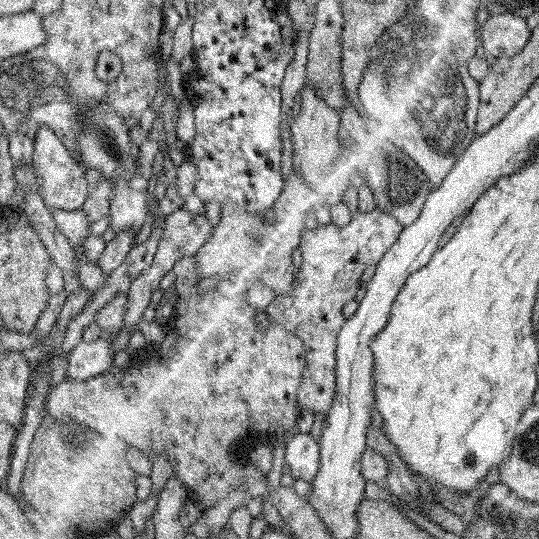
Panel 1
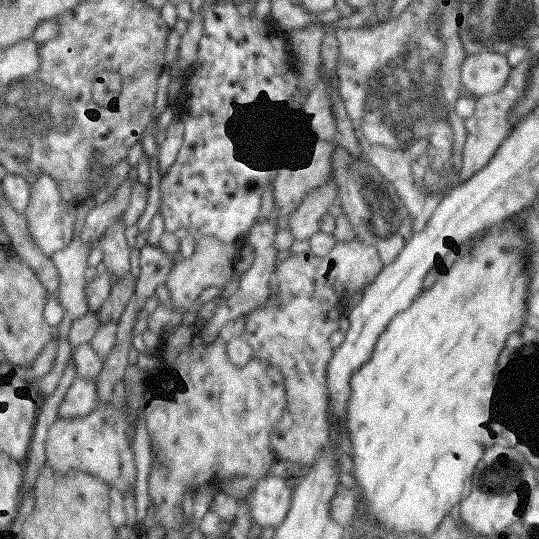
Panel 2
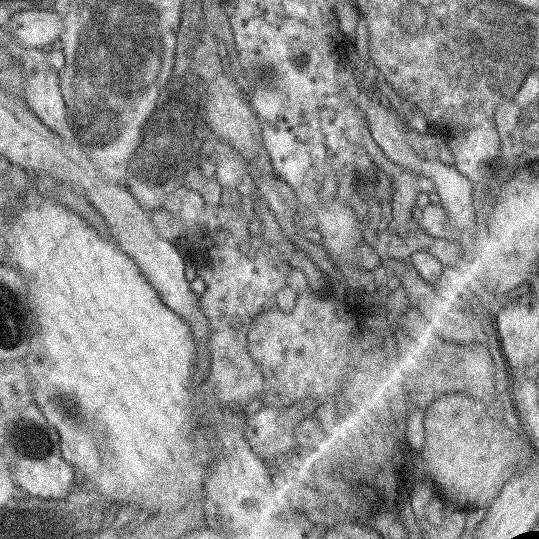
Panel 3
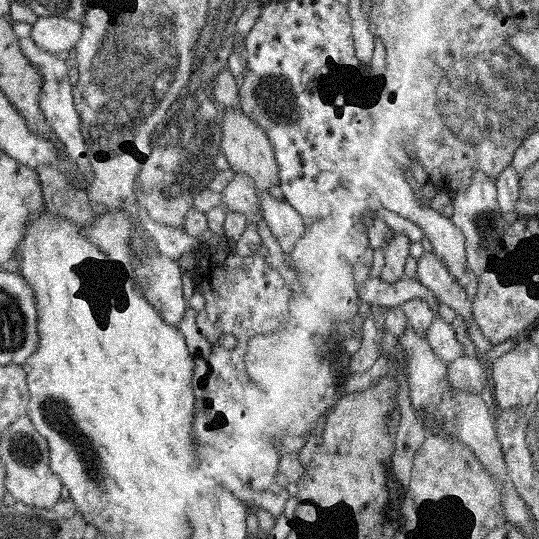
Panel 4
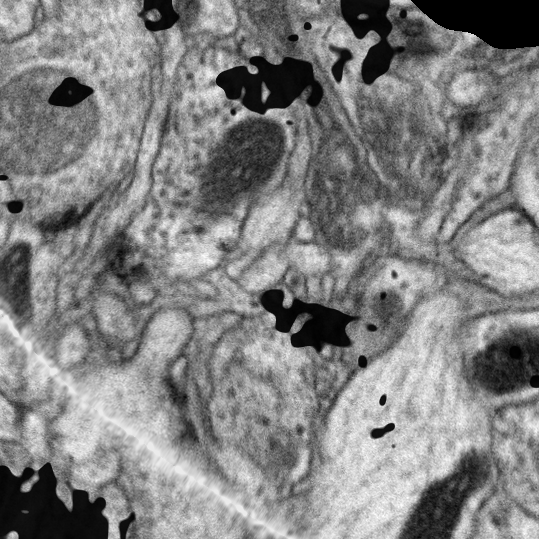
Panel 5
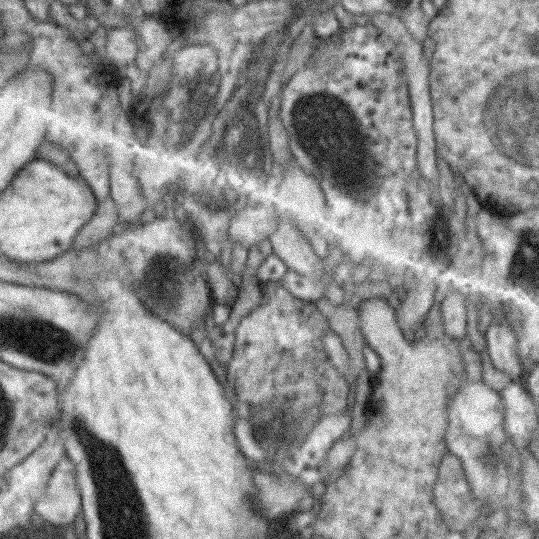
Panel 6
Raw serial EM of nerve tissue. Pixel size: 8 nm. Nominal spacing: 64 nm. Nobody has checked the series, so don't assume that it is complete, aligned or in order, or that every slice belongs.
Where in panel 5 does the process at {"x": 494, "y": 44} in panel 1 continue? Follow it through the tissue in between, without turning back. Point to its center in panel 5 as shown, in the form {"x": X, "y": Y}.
{"x": 469, "y": 89}

